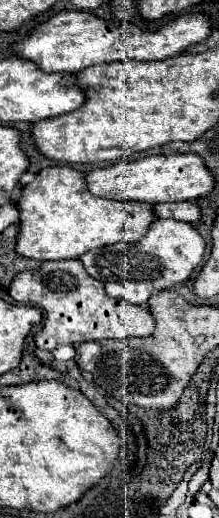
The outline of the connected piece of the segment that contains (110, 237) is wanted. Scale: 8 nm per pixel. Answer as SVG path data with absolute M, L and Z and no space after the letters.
M56 165L56 167L42 169L32 183L22 187L22 195L16 201L16 207L20 211L20 231L16 237L16 253L22 257L28 257L28 259L36 259L36 261L72 259L72 257L78 259L80 255L84 255L86 251L96 249L96 247L114 245L120 241L136 242L146 235L154 215L188 221L188 223L194 223L200 217L200 209L196 203L160 203L160 205L154 205L154 213L152 213L152 205L148 205L148 203L116 203L110 199L100 199L84 187L84 175L68 165Z

